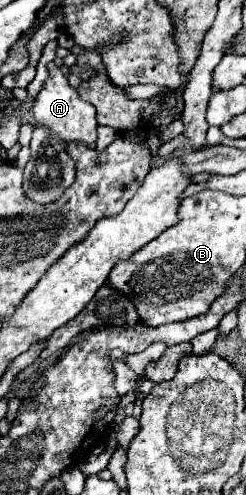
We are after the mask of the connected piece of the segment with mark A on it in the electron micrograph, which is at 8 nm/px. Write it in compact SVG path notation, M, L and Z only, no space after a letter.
M49 62L47 70L49 70L49 78L47 78L43 90L39 92L39 96L33 102L35 120L41 126L45 126L47 130L51 130L63 142L77 142L77 144L87 144L87 146L95 144L99 124L97 124L97 118L95 118L93 104L79 98L77 90L69 86L67 78L63 76L63 72L59 70L59 66L55 62Z

